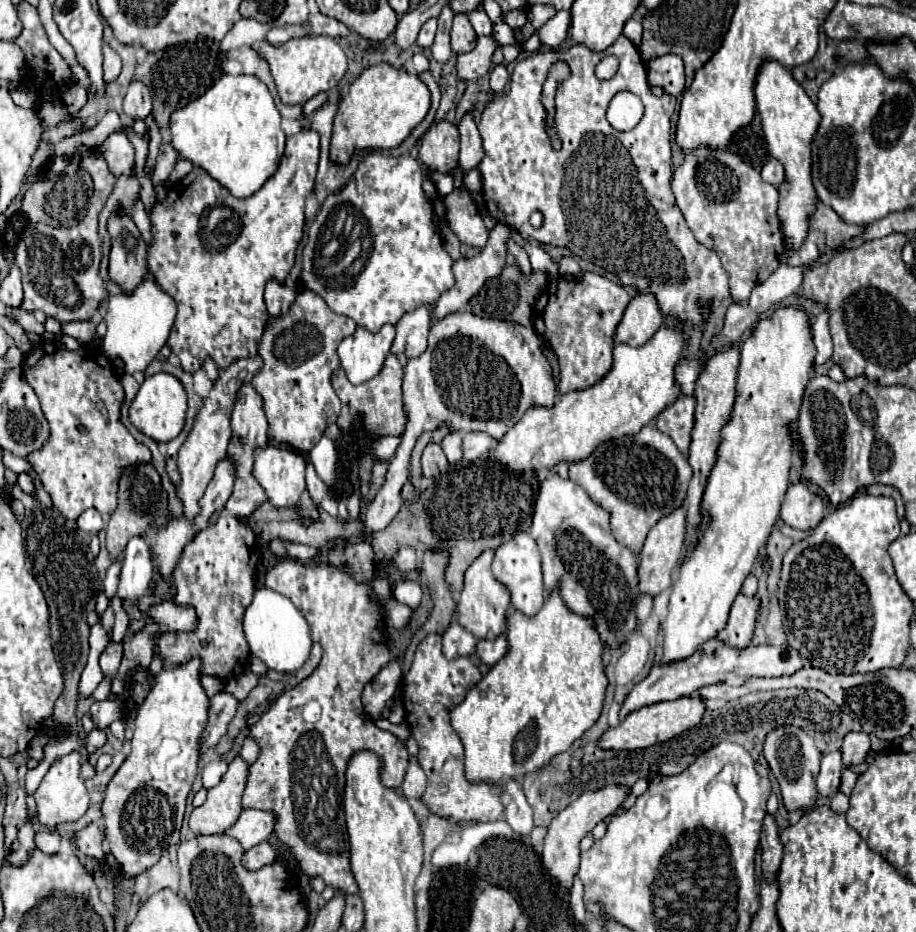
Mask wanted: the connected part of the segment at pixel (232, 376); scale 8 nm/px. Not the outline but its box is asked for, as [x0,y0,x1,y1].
[176,357,262,521]

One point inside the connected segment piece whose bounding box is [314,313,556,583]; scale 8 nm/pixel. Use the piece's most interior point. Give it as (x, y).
(477, 374)

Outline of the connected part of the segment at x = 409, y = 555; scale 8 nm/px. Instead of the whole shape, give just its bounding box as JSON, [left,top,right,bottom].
[394,547,418,573]

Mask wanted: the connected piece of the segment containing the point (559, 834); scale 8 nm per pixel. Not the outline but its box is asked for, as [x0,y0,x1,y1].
[540,785,628,903]

